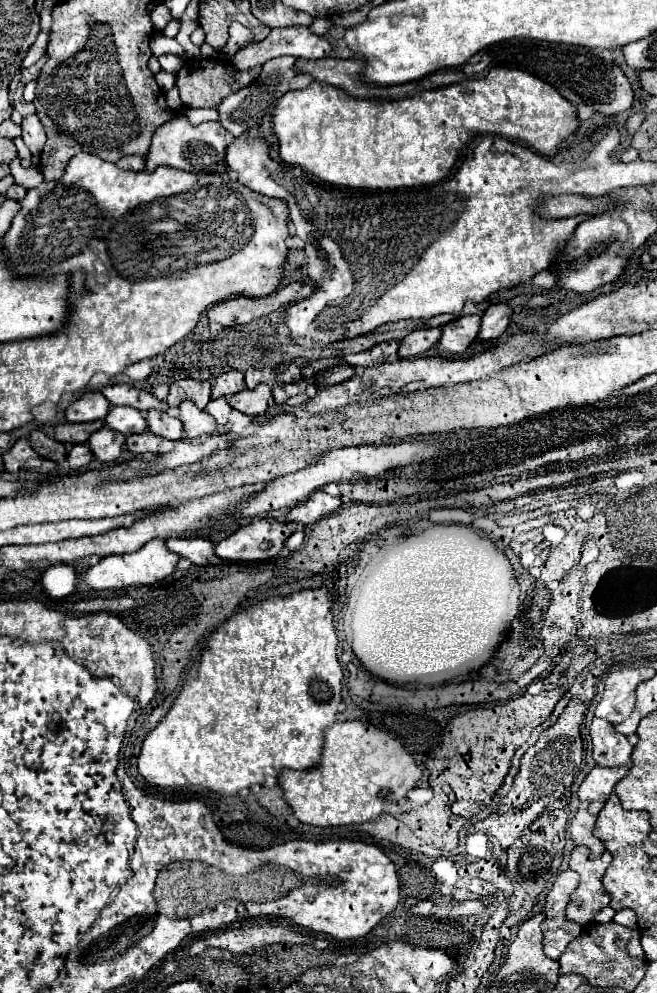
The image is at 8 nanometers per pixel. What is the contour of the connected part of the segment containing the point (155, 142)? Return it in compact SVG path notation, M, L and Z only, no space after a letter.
M182 112L174 120L164 122L152 136L152 144L146 154L146 170L154 172L156 166L172 166L194 174L220 174L226 172L224 166L226 146L228 146L228 138L218 122L204 122L192 126L188 122L188 116Z

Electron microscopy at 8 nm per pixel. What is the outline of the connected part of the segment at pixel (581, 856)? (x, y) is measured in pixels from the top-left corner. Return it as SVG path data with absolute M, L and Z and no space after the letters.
M576 846L570 854L570 868L580 874L580 884L566 906L566 918L576 924L588 924L594 914L610 904L610 894L602 886L602 876L610 864L610 852L600 858L588 858L586 846Z

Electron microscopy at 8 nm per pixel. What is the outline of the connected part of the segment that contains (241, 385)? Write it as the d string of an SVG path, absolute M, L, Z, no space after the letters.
M238 370L220 374L220 376L214 380L214 386L216 386L216 390L214 390L212 398L218 398L218 396L232 396L232 394L236 394L236 392L246 390L244 374L238 372Z

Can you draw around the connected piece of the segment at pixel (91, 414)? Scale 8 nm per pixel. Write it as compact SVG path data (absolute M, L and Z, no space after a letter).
M86 392L76 402L72 402L66 410L68 422L92 422L104 420L110 410L108 400L100 392Z

